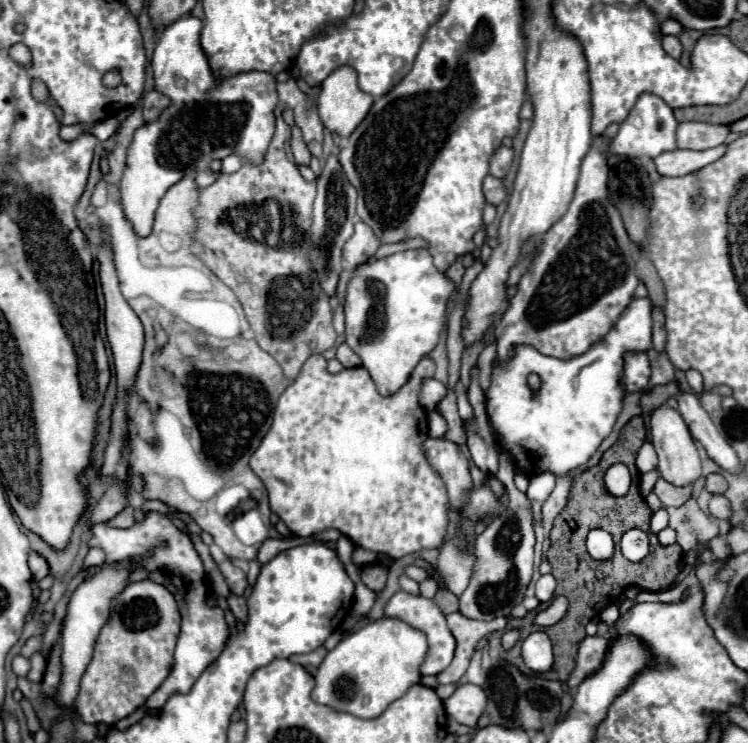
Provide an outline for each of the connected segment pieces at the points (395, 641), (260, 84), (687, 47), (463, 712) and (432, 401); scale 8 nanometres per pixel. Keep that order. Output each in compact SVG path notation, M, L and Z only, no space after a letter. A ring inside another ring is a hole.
M382 617L360 631L346 635L318 667L312 701L360 719L378 717L392 701L420 683L418 667L426 657L426 635L400 619Z
M180 17L162 31L152 57L156 89L164 93L172 105L160 113L158 121L136 129L118 185L124 213L142 237L152 231L158 201L174 183L188 173L202 171L210 161L224 159L232 153L240 155L244 163L260 165L274 135L274 107L278 103L276 79L264 71L248 71L218 83L200 45L200 29L202 21L198 17Z
M684 31L678 39L680 39L680 43L684 45L684 55L686 57L690 57L692 55L692 47L694 47L694 43L702 37L702 35L706 35L706 33L700 33L700 31Z
M460 685L452 697L444 701L444 709L458 723L474 727L486 709L486 693L478 685Z
M424 379L420 387L420 405L426 411L434 411L436 405L444 399L446 395L446 385L442 385L436 379Z

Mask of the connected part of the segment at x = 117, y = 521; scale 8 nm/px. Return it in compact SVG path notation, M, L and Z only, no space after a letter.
M128 507L126 511L120 511L116 517L106 521L106 525L112 525L112 527L130 527L132 523L134 523L132 521L132 507Z

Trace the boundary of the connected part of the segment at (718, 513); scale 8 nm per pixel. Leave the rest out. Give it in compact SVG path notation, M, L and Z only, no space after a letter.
M712 495L710 503L708 503L708 509L710 509L710 513L712 513L716 519L728 519L728 517L732 515L730 501L728 501L724 495Z

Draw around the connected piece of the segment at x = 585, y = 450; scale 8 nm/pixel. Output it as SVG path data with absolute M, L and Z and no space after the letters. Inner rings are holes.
M632 299L628 309L618 317L616 325L610 329L610 333L592 347L576 357L570 359L556 359L546 357L538 349L530 345L518 345L514 349L514 355L508 361L496 361L492 365L492 379L486 395L486 409L488 409L488 421L492 421L492 431L496 433L496 443L500 445L500 451L508 453L508 457L516 463L518 469L522 469L528 477L534 473L550 471L558 477L566 475L568 471L574 471L588 463L588 459L596 453L600 443L610 435L616 417L622 411L622 399L624 399L624 385L622 385L622 373L624 373L624 353L642 353L652 347L652 301L646 299ZM592 365L592 389L586 383L586 391L578 389L574 385L574 379L578 373ZM530 373L536 373L542 381L542 387L538 393L532 393L526 379Z

